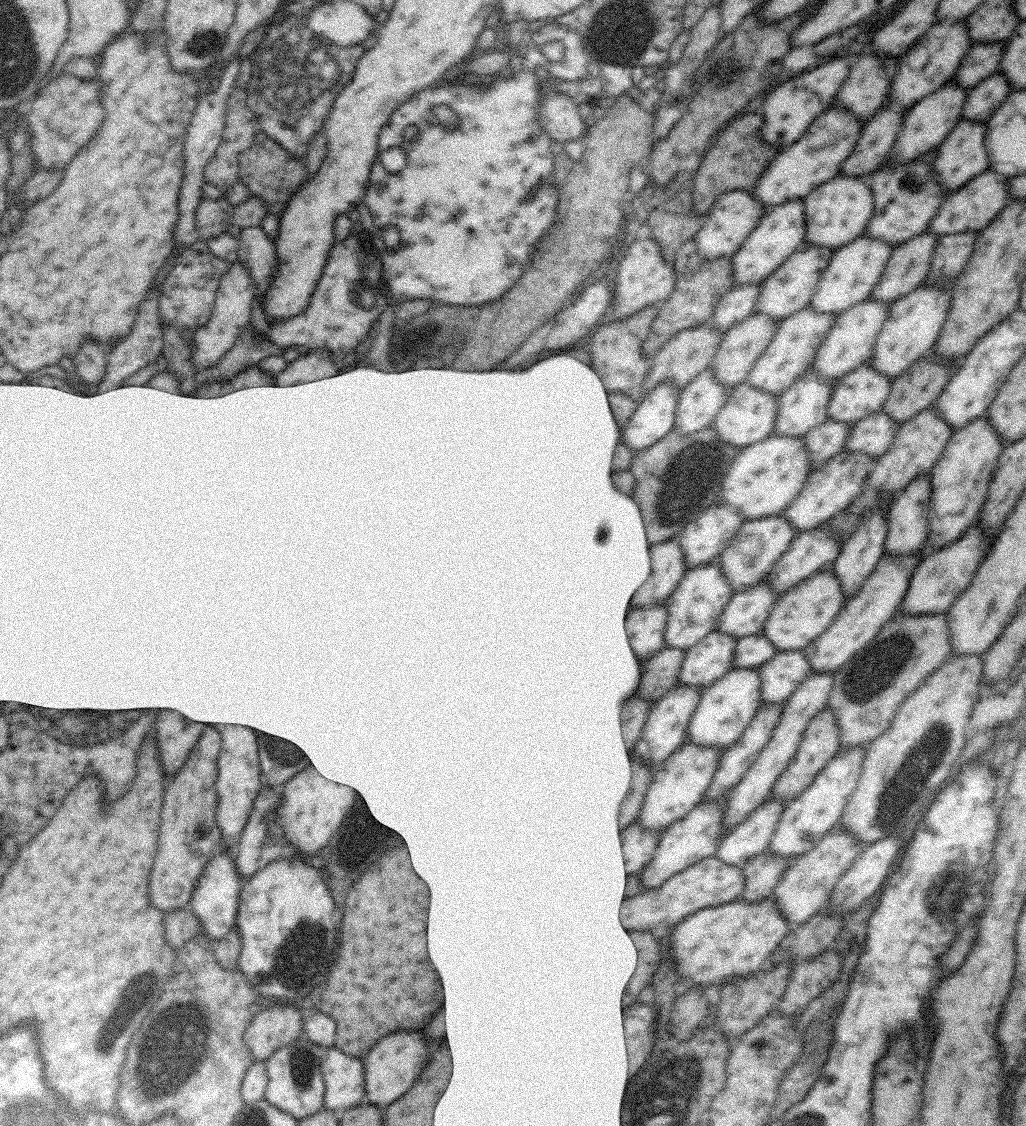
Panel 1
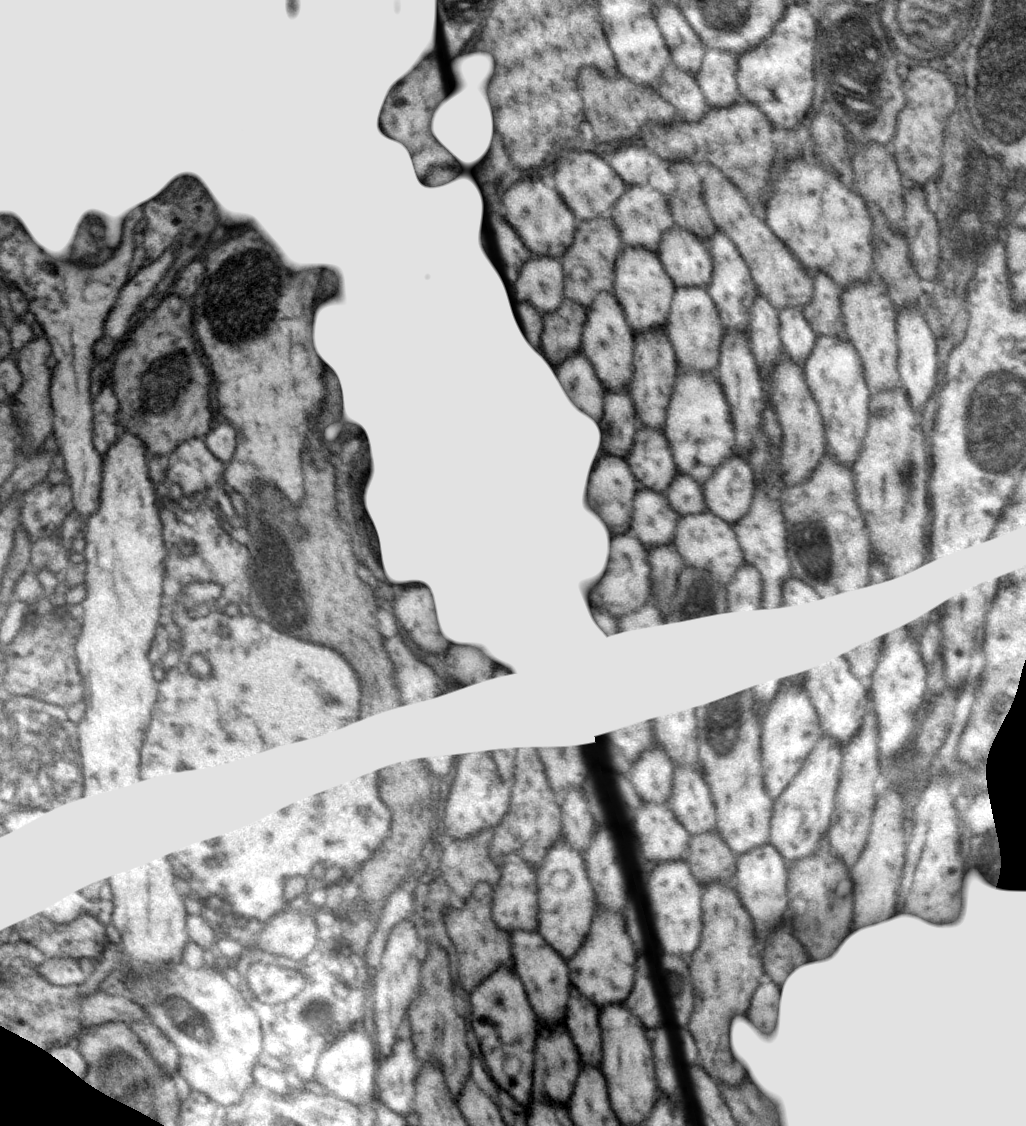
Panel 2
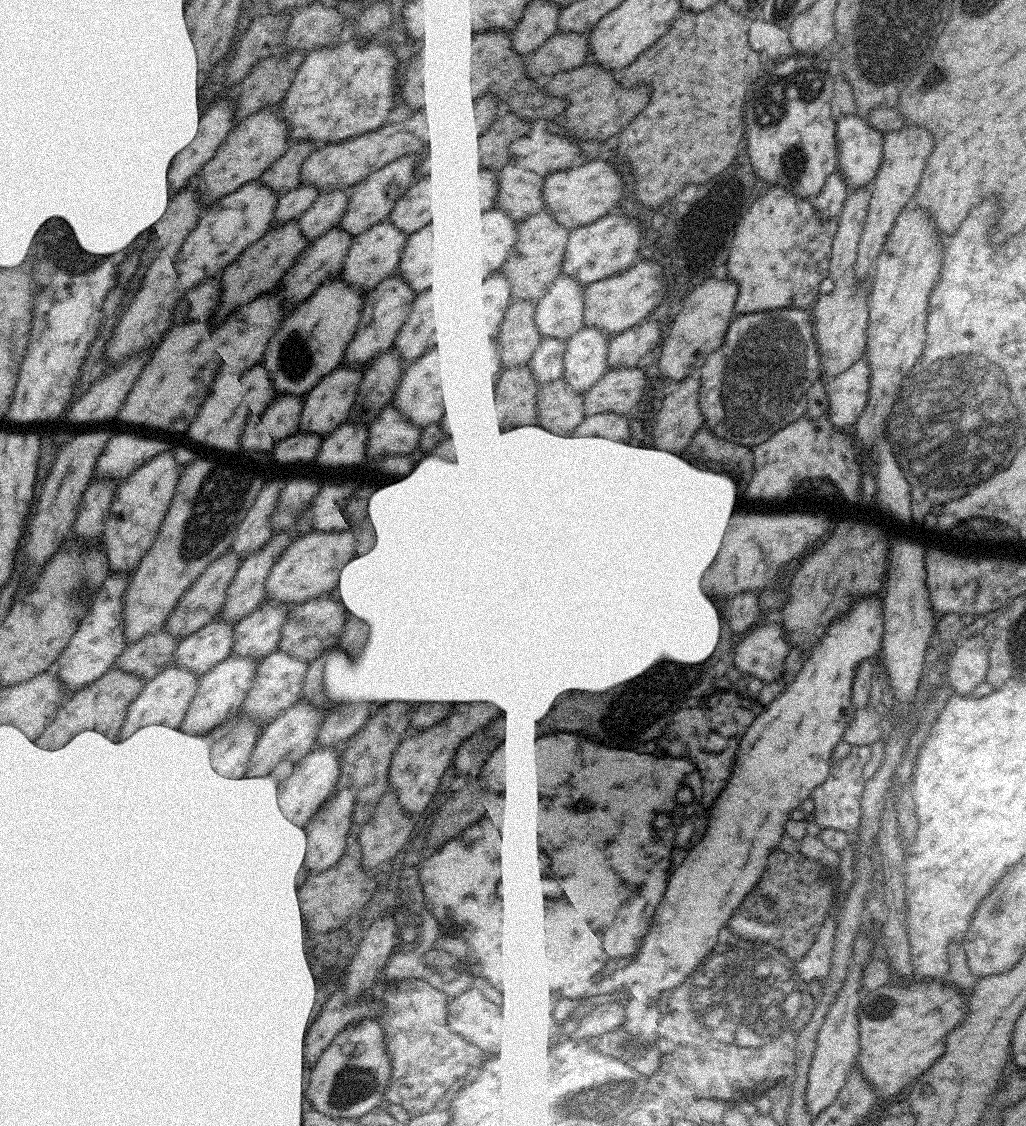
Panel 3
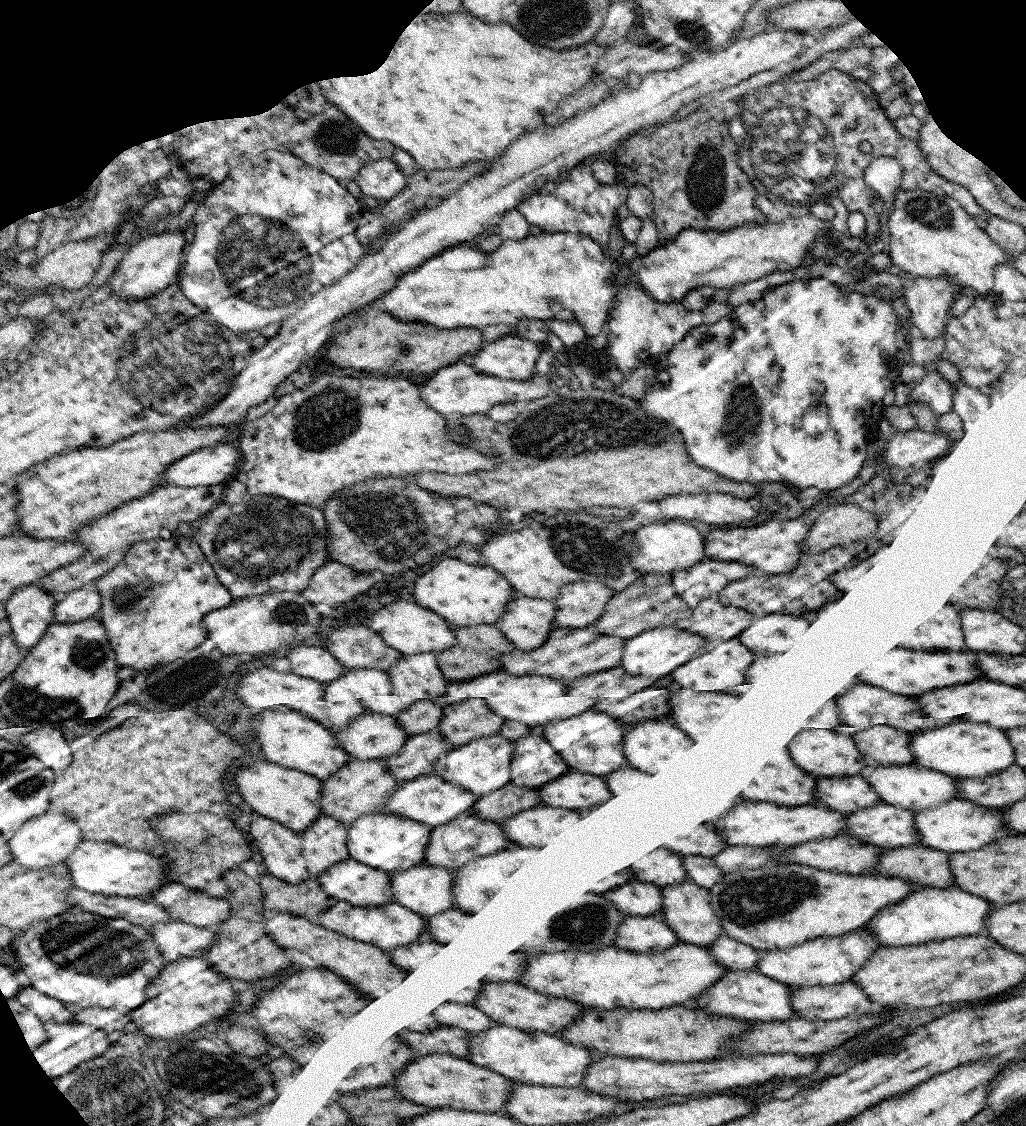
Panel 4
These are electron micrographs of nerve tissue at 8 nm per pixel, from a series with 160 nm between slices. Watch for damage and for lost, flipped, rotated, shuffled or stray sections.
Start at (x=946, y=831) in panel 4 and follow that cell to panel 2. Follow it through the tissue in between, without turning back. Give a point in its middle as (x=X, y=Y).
(x=674, y=913)

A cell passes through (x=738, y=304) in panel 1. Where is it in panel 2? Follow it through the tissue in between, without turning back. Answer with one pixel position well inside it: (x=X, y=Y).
(x=580, y=827)

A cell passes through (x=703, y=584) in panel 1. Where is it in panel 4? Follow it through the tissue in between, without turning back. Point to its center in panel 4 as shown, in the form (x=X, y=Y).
(x=578, y=792)

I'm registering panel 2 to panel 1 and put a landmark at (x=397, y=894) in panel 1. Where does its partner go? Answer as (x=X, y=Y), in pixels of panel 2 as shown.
(x=510, y=116)

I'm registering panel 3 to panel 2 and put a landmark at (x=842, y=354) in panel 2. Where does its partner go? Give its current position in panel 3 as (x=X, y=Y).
(x=231, y=218)

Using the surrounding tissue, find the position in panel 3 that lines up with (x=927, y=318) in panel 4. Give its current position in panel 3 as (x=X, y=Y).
(x=489, y=1025)

